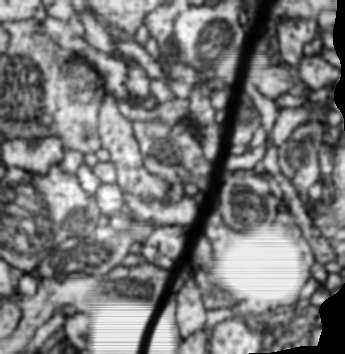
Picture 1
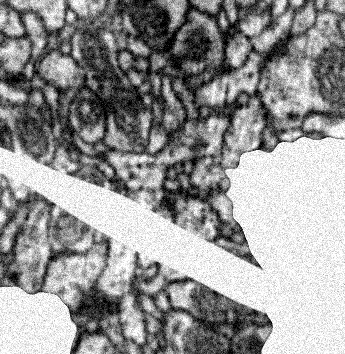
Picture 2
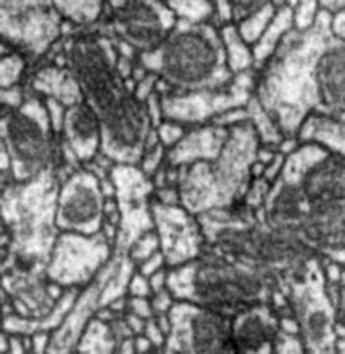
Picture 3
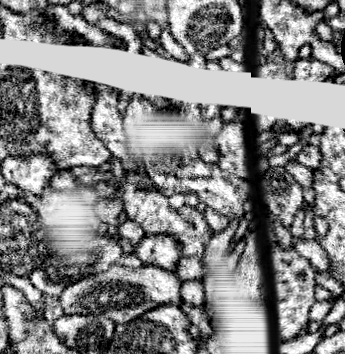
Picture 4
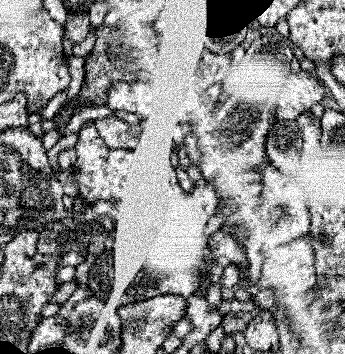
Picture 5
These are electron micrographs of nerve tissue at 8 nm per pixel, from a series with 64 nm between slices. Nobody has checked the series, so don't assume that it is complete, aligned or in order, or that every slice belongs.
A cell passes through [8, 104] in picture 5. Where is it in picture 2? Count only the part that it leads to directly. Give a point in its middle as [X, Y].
[336, 129]

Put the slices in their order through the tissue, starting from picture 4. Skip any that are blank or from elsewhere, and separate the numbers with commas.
4, 1, 2, 3, 5

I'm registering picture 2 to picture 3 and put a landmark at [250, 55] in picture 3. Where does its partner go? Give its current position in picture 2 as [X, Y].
[253, 48]

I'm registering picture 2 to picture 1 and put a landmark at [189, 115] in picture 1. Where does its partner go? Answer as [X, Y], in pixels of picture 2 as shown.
[178, 102]

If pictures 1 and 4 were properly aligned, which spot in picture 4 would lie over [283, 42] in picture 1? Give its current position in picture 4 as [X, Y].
[284, 41]

